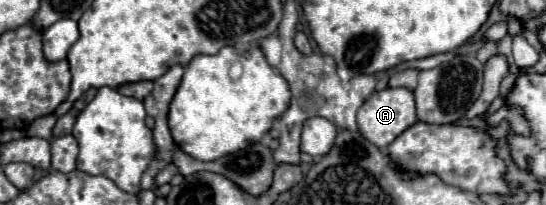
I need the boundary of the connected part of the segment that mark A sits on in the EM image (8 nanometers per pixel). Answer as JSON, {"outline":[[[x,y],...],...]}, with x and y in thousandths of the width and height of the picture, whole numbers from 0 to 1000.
{"outline":[[[738,424],[683,454],[654,541],[661,659],[694,727],[705,727],[760,600],[760,483],[756,454]]]}

